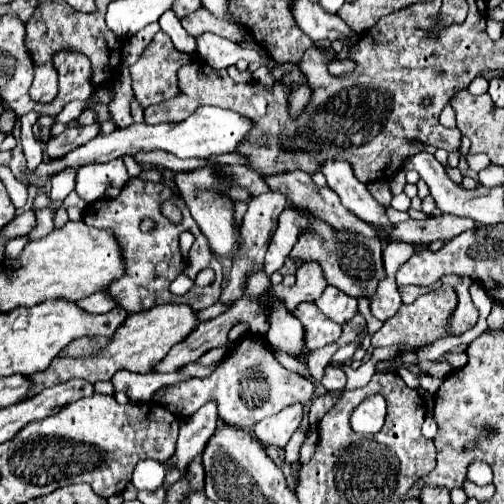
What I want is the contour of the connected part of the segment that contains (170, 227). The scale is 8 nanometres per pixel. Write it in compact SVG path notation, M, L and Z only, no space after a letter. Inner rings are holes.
M130 178L128 184L122 188L122 192L116 198L100 198L98 202L88 204L82 214L84 214L84 222L88 222L92 226L108 228L108 230L112 230L112 234L118 234L118 246L122 246L122 258L126 262L126 274L122 278L114 280L106 288L106 292L126 312L144 312L144 310L150 310L150 308L160 306L160 304L188 304L194 312L200 312L208 306L212 306L218 300L218 296L222 292L222 264L220 264L218 256L208 248L204 234L198 230L198 224L194 222L194 218L190 218L190 210L186 210L182 196L174 188L164 186L164 184L146 182L142 178ZM164 200L174 200L182 208L182 214L184 214L182 224L172 224L166 216L162 216L160 202L164 202ZM146 216L154 218L156 224L158 224L148 234L144 234L140 230L140 222ZM186 230L194 234L194 244L192 244L190 254L188 254L190 266L184 268L184 272L188 274L190 280L194 280L200 270L212 268L214 274L216 274L216 280L206 288L192 286L190 292L186 292L184 296L174 296L174 294L170 294L168 286L182 272L182 254L180 254L178 238ZM196 294L202 294L202 296L196 296Z

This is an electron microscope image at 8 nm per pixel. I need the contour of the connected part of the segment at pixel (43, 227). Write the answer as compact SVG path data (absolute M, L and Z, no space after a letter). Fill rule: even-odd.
M52 202L46 208L36 210L36 218L38 218L38 226L28 234L30 240L38 240L42 236L46 236L52 228L54 228L54 212L62 206L62 202Z

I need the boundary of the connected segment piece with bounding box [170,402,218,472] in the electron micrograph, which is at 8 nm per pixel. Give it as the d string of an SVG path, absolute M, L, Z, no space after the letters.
M206 402L200 410L196 410L186 420L180 420L178 424L178 448L170 462L184 472L184 466L188 466L192 458L202 454L202 448L214 434L218 424L218 406L214 406L214 402Z

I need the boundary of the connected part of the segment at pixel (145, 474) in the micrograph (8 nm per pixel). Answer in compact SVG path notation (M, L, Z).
M142 460L142 462L138 462L138 466L134 468L132 484L136 486L136 490L154 492L154 490L162 488L162 484L164 484L164 474L166 474L164 462Z

